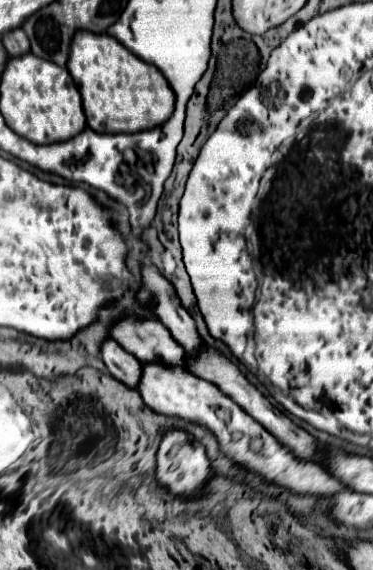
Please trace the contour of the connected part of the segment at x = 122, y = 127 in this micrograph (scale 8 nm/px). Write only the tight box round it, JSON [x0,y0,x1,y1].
[67,31,175,133]

